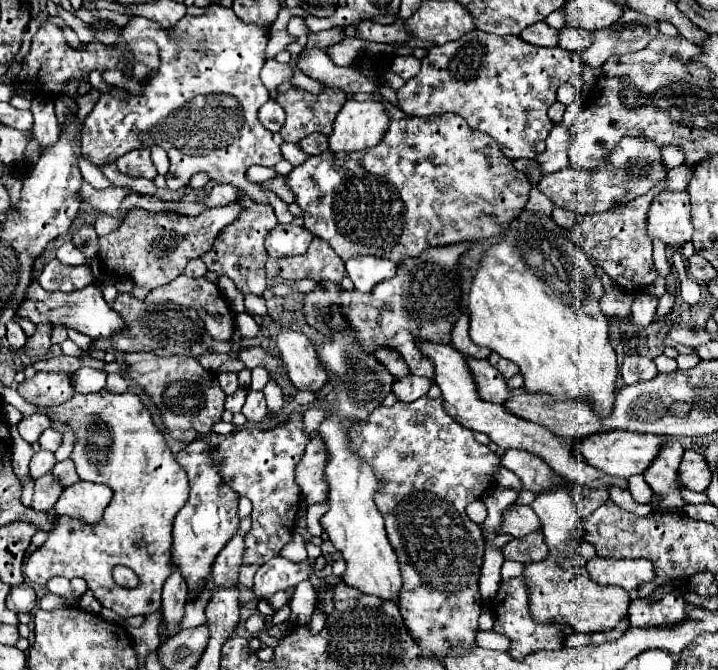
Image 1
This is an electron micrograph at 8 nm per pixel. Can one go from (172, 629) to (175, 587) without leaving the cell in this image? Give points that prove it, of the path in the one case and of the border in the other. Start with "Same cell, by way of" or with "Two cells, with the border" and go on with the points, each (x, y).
Same cell, by way of (170, 610)

